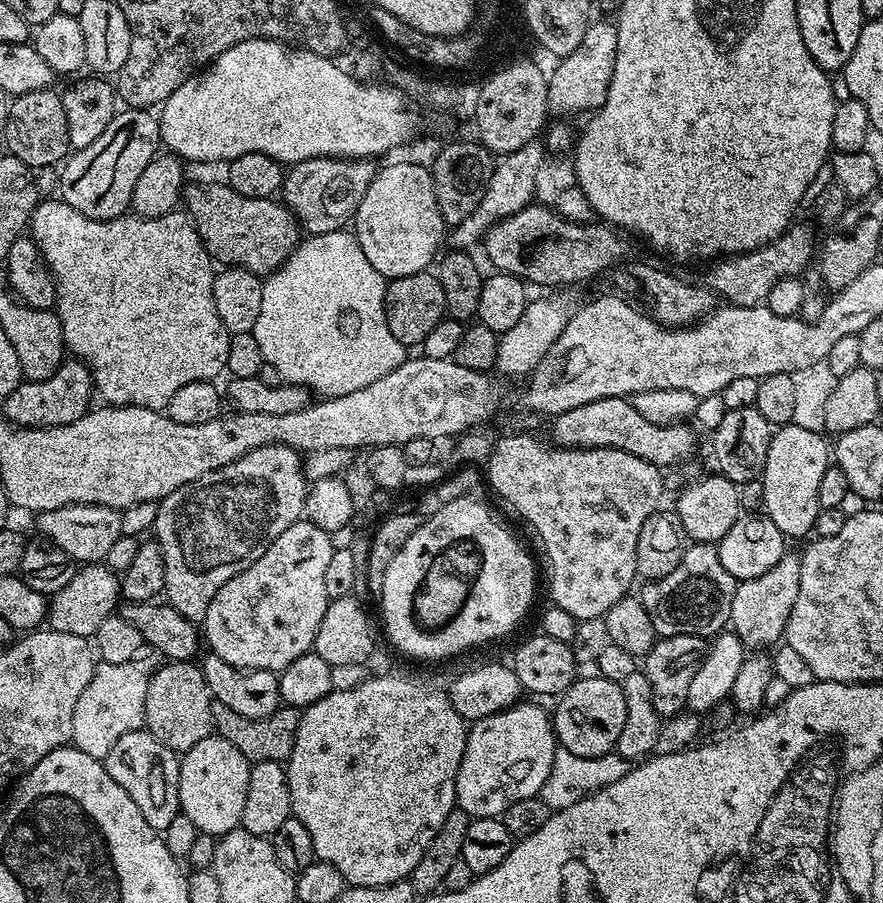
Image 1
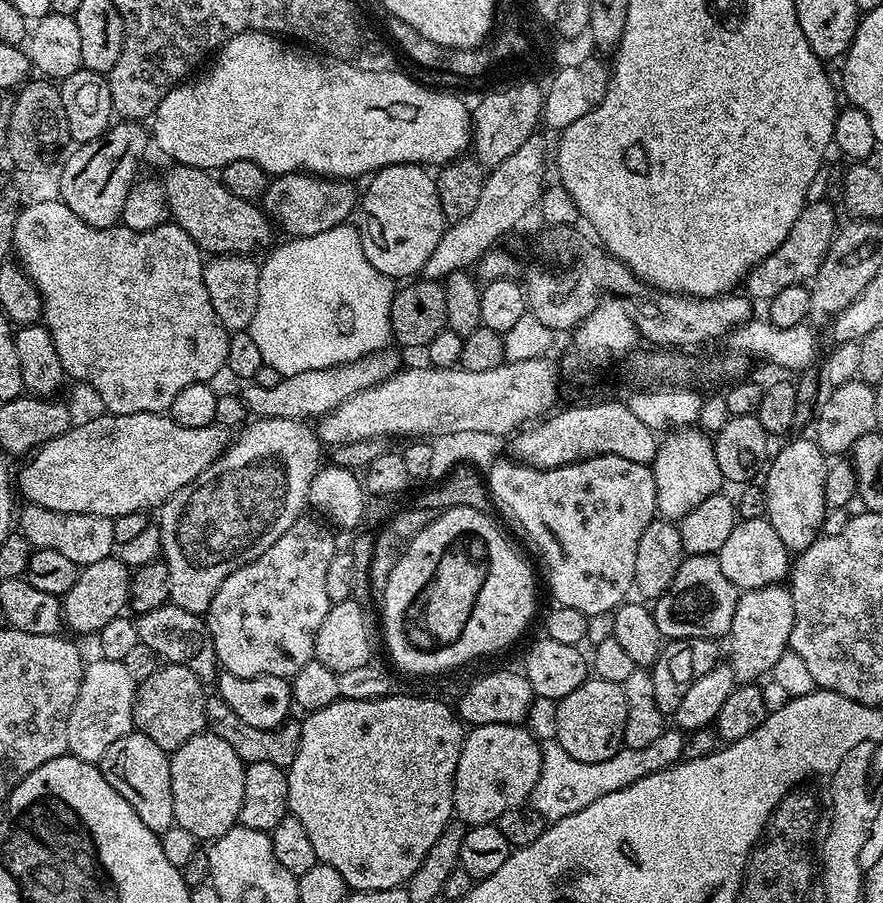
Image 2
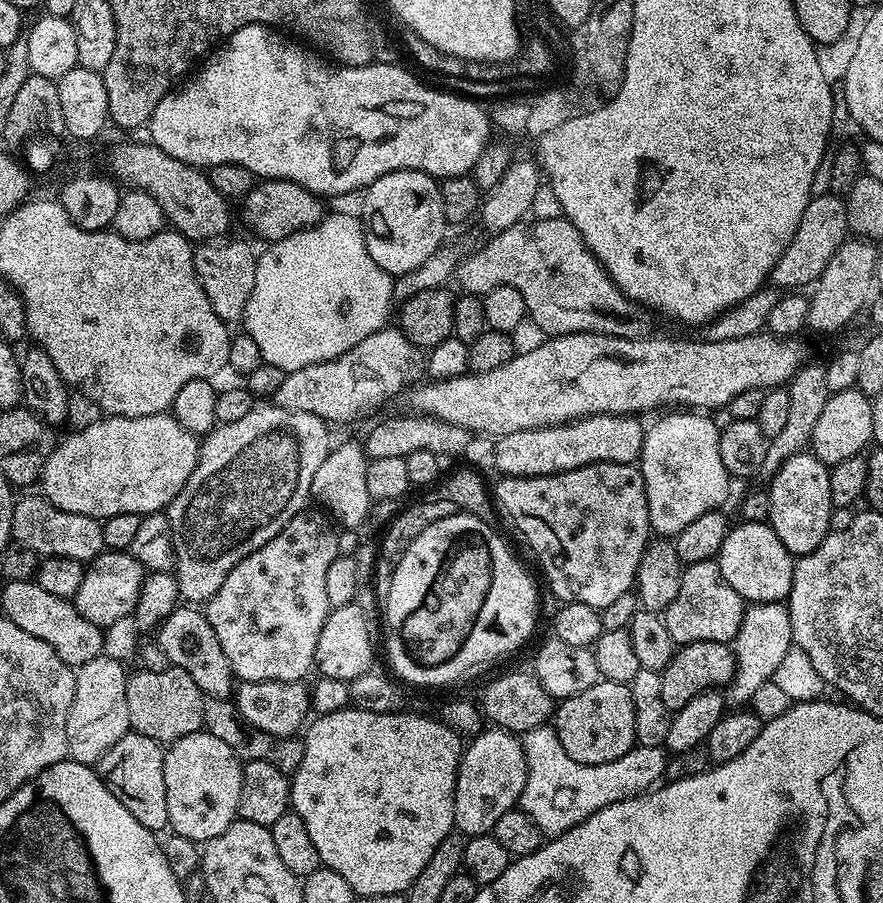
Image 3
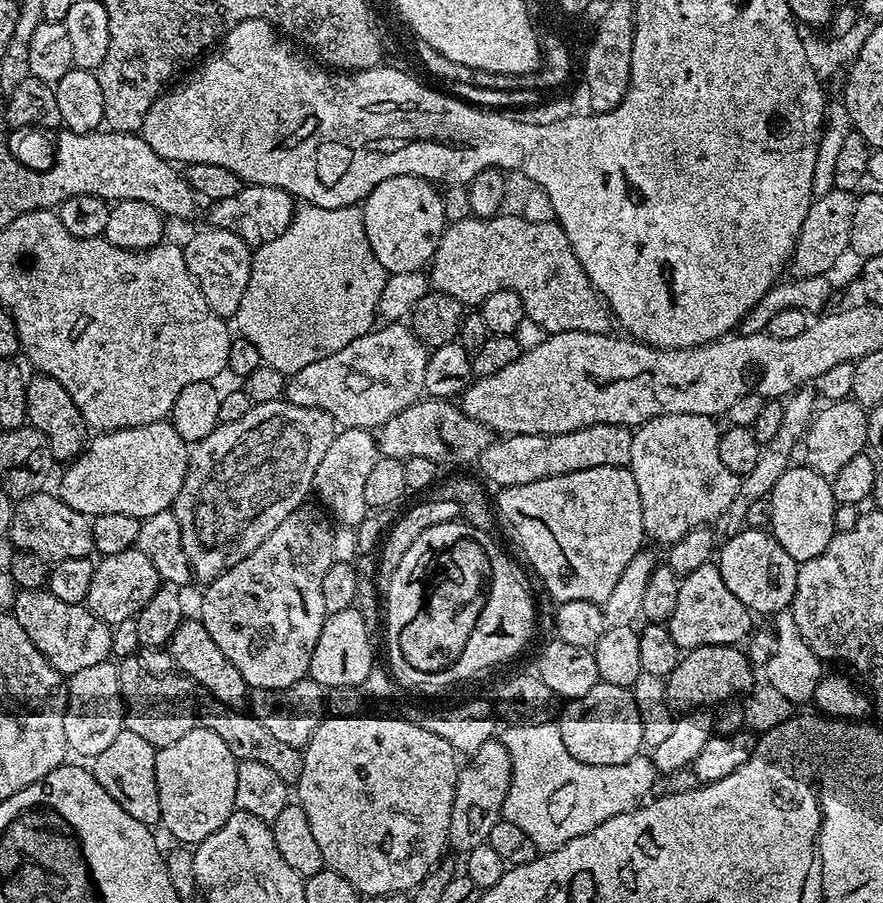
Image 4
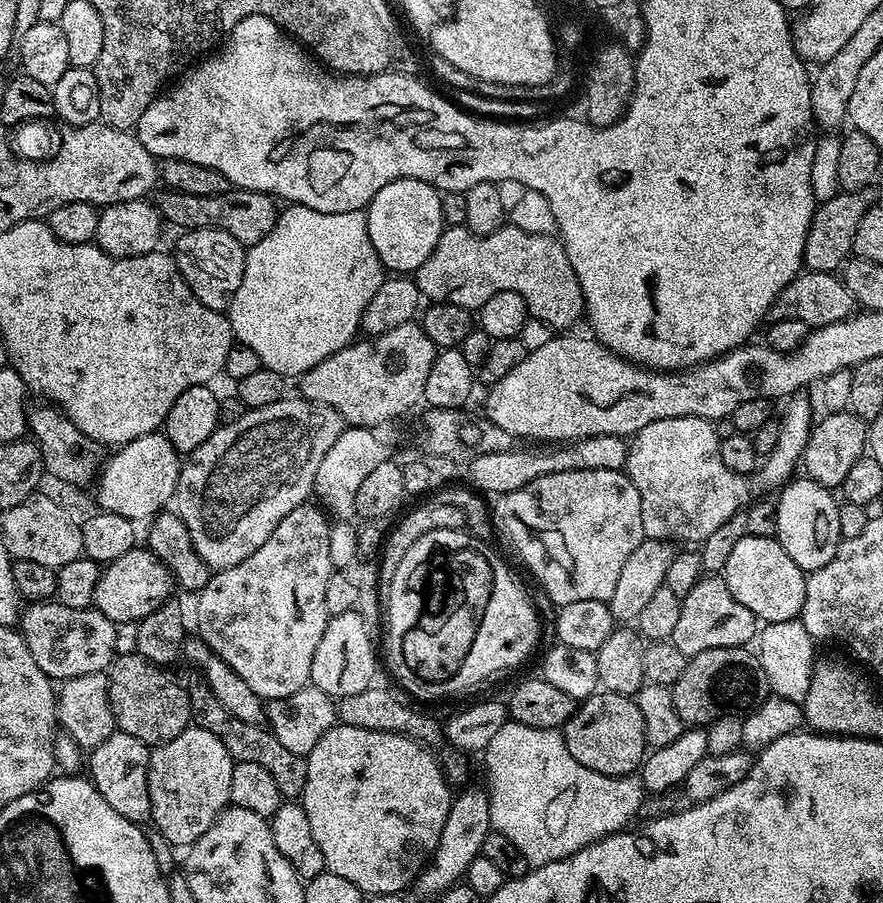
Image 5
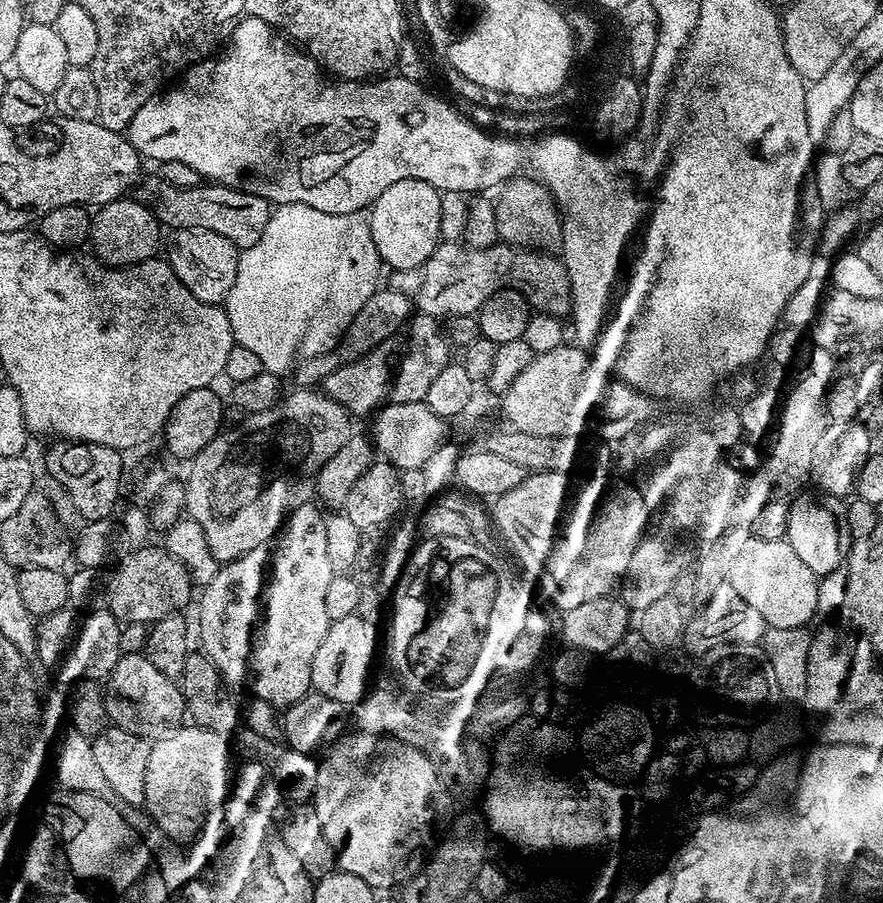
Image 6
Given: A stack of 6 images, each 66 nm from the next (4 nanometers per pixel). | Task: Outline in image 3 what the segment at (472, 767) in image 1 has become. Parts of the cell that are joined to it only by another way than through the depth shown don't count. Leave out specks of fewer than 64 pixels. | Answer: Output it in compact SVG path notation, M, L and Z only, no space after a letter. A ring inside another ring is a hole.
M492 726L487 730L471 737L472 745L463 749L456 775L455 831L465 838L489 835L494 822L519 805L520 794L528 781L523 743L503 728Z

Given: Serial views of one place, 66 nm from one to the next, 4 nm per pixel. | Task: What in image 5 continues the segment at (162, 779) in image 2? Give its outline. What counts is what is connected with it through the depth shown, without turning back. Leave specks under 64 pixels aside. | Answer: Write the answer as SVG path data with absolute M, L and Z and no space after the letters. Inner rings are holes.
M115 731L96 748L91 749L86 756L86 772L92 781L92 785L132 824L147 825L152 819L152 807L148 794L148 757L149 745L144 744L138 738L122 731Z

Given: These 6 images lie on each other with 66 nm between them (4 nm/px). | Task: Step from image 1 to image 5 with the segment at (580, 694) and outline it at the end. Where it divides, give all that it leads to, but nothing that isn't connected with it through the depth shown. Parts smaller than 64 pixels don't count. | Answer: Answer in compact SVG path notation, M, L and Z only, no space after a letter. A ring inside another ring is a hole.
M603 690L593 692L565 722L562 735L566 750L574 754L574 762L582 762L582 766L603 776L627 778L644 763L646 745L642 710L638 710L631 696Z

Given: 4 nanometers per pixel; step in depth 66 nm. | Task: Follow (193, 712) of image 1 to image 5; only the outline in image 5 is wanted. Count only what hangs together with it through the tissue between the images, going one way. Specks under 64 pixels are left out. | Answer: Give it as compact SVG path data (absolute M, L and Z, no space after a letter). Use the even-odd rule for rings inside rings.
M139 654L116 656L106 669L110 710L119 731L138 738L144 744L165 744L190 727L192 707L188 688L171 680L163 667L151 664Z

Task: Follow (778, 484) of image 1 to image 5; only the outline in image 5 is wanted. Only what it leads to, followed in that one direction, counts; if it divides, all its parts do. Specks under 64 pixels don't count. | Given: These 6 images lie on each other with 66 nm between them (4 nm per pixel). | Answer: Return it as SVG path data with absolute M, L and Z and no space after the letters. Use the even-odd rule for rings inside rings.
M793 478L779 489L775 539L780 541L786 554L790 554L790 558L794 558L794 562L806 574L826 566L826 562L838 554L842 539L838 530L840 504L832 496L835 495L829 489L807 478Z

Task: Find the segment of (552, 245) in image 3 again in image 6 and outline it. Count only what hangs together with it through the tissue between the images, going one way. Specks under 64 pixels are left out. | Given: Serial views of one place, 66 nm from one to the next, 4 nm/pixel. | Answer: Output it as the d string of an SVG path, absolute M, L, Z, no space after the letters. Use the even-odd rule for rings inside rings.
M442 242L422 262L422 266L414 266L414 270L392 272L391 287L400 291L409 300L411 307L421 316L449 318L458 315L479 313L481 306L496 292L509 288L518 290L526 298L529 308L536 312L545 312L548 316L567 317L572 311L572 283L563 259L559 255L549 254L544 250L521 248L507 242L498 242L489 248L469 248L463 242Z

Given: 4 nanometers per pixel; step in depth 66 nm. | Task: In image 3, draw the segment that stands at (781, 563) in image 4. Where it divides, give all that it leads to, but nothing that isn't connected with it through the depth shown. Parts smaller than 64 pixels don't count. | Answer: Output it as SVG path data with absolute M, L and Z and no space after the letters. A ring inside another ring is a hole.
M737 523L729 531L720 547L718 563L722 578L738 590L745 602L752 604L778 604L787 601L794 578L794 557L782 546L778 534L771 523L746 524Z

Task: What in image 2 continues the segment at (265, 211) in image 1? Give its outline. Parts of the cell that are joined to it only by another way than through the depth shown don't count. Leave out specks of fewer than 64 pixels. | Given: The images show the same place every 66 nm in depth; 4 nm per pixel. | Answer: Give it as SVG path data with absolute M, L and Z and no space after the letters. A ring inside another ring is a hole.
M178 163L168 167L172 168L165 170L162 183L171 223L186 230L201 253L252 254L255 248L267 249L273 243L274 225L259 203L230 194L211 171Z

